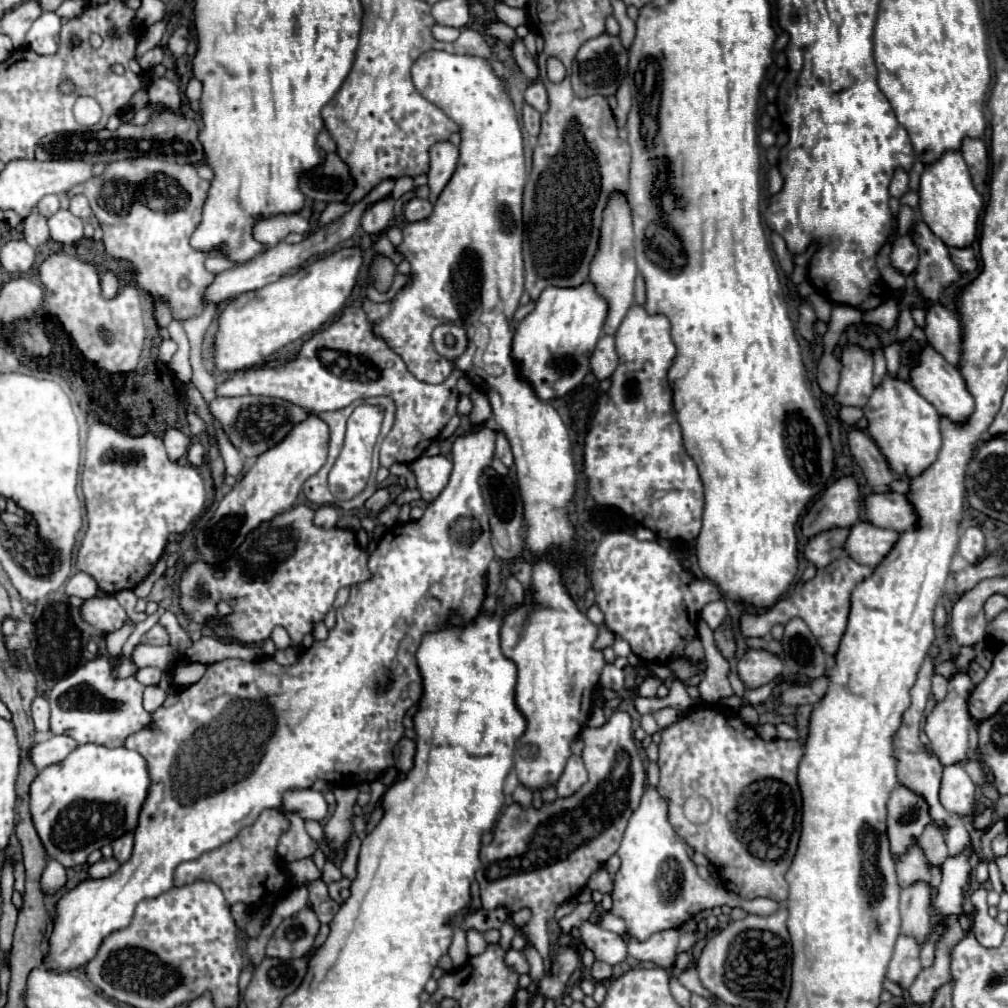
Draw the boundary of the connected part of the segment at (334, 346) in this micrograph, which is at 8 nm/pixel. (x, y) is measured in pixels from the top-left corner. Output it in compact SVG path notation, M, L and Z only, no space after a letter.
M347 307L339 319L315 333L303 343L301 351L285 363L273 363L257 371L237 373L225 383L217 385L217 393L225 397L235 395L265 395L285 399L313 413L345 409L355 399L389 395L397 405L397 419L381 445L381 465L391 467L393 463L413 463L423 451L435 443L441 429L455 415L459 393L455 391L461 371L453 371L441 385L427 385L417 381L405 367L403 359L393 353L385 341L371 333L365 313L355 307Z

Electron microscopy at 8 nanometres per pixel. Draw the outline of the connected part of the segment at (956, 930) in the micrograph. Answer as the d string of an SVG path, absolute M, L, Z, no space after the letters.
M949 917L949 929L945 931L945 935L941 937L939 945L937 945L937 955L935 955L935 963L929 969L923 969L917 979L913 981L913 985L909 987L909 995L915 1003L923 1005L927 1001L933 999L933 993L951 979L951 971L949 971L949 963L951 963L951 953L953 947L961 941L963 931L957 923L957 919Z

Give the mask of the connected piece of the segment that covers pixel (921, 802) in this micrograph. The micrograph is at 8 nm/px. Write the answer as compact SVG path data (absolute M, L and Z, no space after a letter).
M897 785L891 791L889 801L887 801L887 837L889 837L889 847L891 847L891 855L895 861L899 861L903 855L909 853L913 841L921 837L921 833L927 825L937 825L929 815L927 801L921 795L917 795L915 791L907 789L905 785Z

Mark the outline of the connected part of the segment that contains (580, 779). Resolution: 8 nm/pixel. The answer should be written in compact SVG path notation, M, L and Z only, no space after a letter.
M571 755L569 761L567 761L567 765L565 765L563 775L561 775L559 781L555 783L557 795L559 795L559 797L569 797L569 795L575 793L585 781L587 781L587 771L585 771L585 765L583 765L581 755Z

